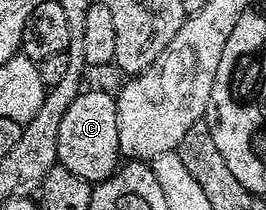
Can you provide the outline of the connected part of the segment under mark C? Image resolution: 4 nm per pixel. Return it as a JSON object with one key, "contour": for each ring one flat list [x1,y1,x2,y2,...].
{"contour":[[88,89,77,94,71,107,67,107,67,115,63,115,63,123,59,123,57,160,79,179,96,183,117,172,123,154,119,147,116,96,101,89]]}

